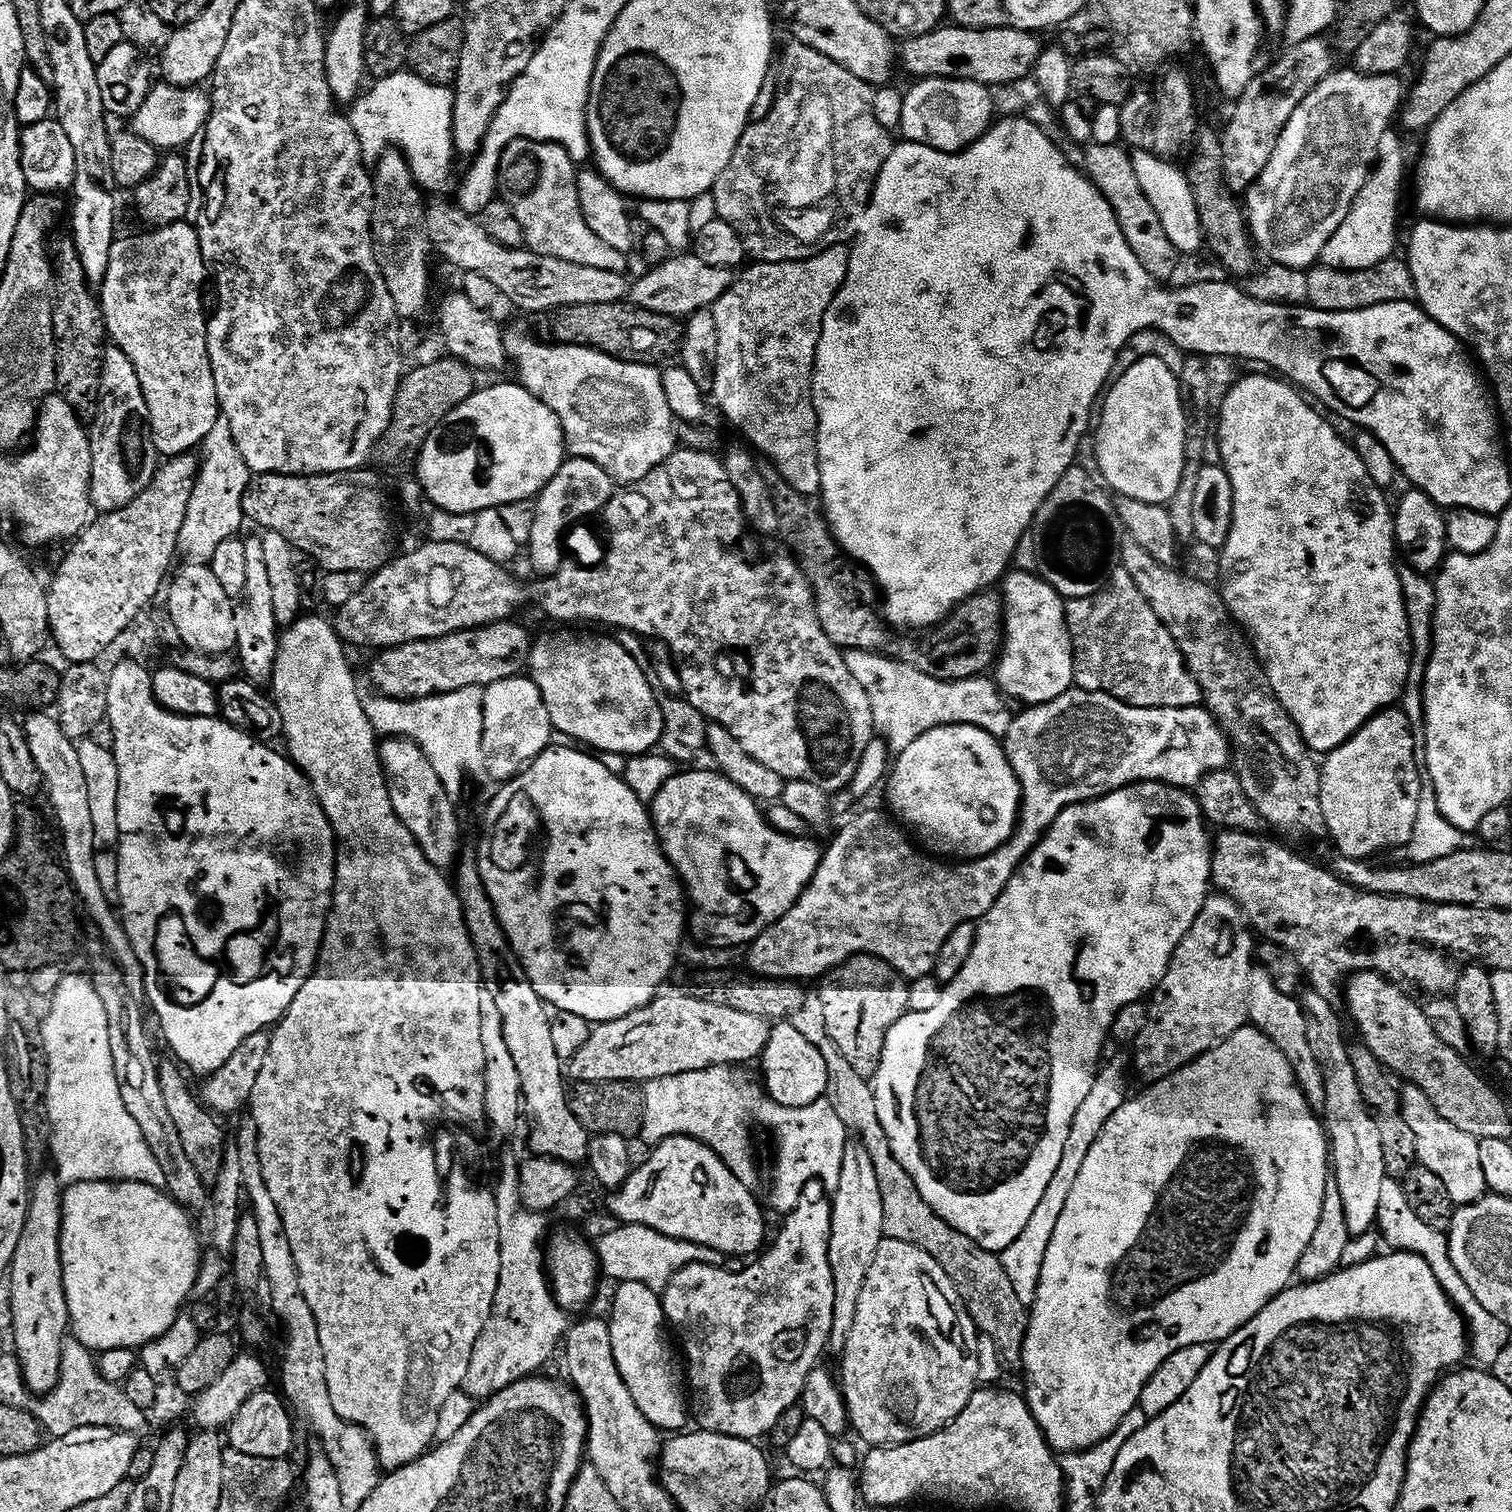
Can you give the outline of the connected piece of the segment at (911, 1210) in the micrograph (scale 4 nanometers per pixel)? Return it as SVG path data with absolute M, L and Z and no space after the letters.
M809 995L804 1001L802 1010L798 1010L798 1014L794 1014L790 1022L794 1029L822 1052L829 1070L826 1098L832 1103L832 1109L838 1114L838 1118L842 1118L842 1122L848 1127L849 1133L859 1143L866 1146L866 1150L870 1154L870 1162L874 1162L874 1174L878 1174L878 1190L882 1190L885 1237L898 1242L910 1242L910 1246L918 1246L918 1250L926 1250L926 1254L930 1254L930 1258L934 1258L934 1262L938 1262L938 1266L942 1266L942 1270L946 1270L946 1274L950 1274L950 1282L954 1282L958 1294L964 1299L970 1318L976 1324L976 1331L980 1333L981 1337L988 1339L989 1336L992 1339L993 1346L1000 1351L1001 1362L1008 1367L1008 1370L1019 1369L1024 1362L1024 1339L1028 1333L1030 1312L1029 1309L1022 1306L1022 1301L1018 1299L1018 1293L1014 1290L1010 1277L1006 1275L999 1255L978 1246L978 1242L966 1238L966 1234L951 1228L932 1209L930 1202L926 1202L926 1198L922 1198L918 1186L914 1186L914 1178L910 1178L910 1174L906 1174L906 1170L902 1170L902 1162L898 1162L898 1158L894 1158L894 1150L890 1150L890 1138L886 1138L886 1130L882 1130L882 1122L878 1120L878 1106L872 1093L871 1083L862 1074L858 1074L858 1070L854 1070L854 1066L850 1066L850 1062L846 1062L846 1058L842 1058L838 1046L834 1046L834 1038L830 1038L830 1030L826 1030L826 1010L822 1010L819 995Z

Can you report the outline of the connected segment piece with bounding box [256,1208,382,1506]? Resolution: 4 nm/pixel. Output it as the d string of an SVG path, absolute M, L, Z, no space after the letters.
M260 1208L264 1212L264 1220L258 1222L258 1235L262 1238L262 1256L265 1283L270 1286L270 1302L275 1314L282 1320L288 1334L288 1352L282 1370L284 1378L283 1395L292 1402L291 1407L310 1420L313 1428L320 1433L323 1444L323 1453L327 1455L339 1478L343 1498L349 1505L359 1506L368 1500L376 1492L377 1486L382 1479L382 1465L379 1453L376 1450L375 1441L363 1428L354 1424L346 1423L344 1419L338 1418L337 1412L333 1410L333 1404L329 1398L329 1383L326 1382L326 1356L322 1348L322 1340L318 1333L317 1319L310 1309L310 1304L302 1294L301 1278L298 1274L298 1266L294 1260L293 1251L290 1250L290 1238L286 1238L286 1226L282 1222L280 1212L272 1212L272 1208Z

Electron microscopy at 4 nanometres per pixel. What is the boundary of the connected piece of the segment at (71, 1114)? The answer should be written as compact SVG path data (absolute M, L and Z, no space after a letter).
M65 974L60 988L51 997L50 1003L52 1009L49 1010L44 1024L42 1020L42 1035L44 1053L50 1070L48 1083L50 1156L51 1159L56 1159L54 1172L60 1177L61 1185L107 1180L149 1184L154 1188L163 1189L162 1166L158 1166L158 1158L150 1154L150 1146L146 1146L146 1138L142 1138L142 1129L138 1127L138 1122L134 1122L134 1118L130 1118L130 1110L126 1110L126 1102L122 1102L122 1090L118 1086L118 1074L114 1070L113 1026L106 1014L106 1006L102 1006L102 998L98 998L98 990L87 975Z

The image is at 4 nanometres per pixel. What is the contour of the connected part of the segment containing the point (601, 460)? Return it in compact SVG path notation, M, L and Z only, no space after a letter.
M524 340L517 348L514 348L514 368L520 371L518 383L522 385L530 394L534 394L534 398L541 400L546 406L550 406L550 410L554 410L554 414L560 419L560 425L564 430L564 438L566 448L575 459L589 460L598 466L602 466L602 470L606 470L606 474L612 477L613 481L620 486L631 486L639 480L644 480L653 472L655 468L662 466L670 457L678 451L678 421L675 413L672 412L670 402L666 398L666 390L664 389L664 378L659 367L651 364L631 364L625 360L614 358L605 352L599 352L593 348L583 348L582 346L574 346L573 344L557 344L555 342L547 342L548 344L539 344L536 340Z

